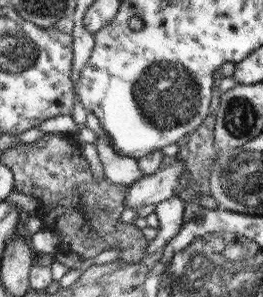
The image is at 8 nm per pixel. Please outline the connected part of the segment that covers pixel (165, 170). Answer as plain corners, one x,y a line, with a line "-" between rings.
172,160
157,172
143,176
129,185
127,209
140,209
144,206
157,205
163,200
175,197
180,174
184,171
182,160

